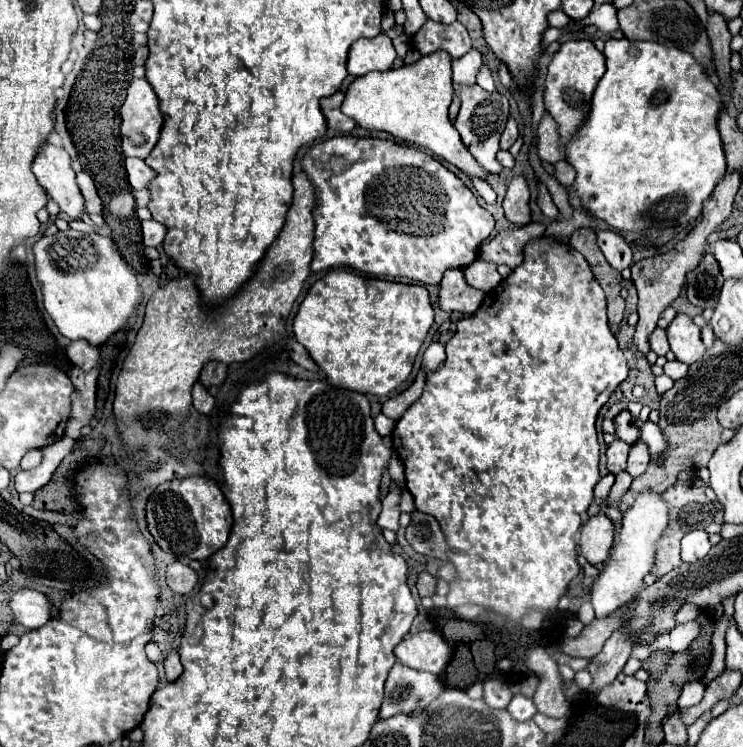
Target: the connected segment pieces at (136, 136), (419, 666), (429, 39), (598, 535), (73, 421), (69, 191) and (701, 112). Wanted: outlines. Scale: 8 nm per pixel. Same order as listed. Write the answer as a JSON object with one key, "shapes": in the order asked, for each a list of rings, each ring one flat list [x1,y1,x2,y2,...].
{"shapes":[[[136,78,130,82,128,90,126,90,126,100,122,102,120,112,120,134,122,134,122,152,124,156,136,156,136,158,148,158,148,154,152,152,154,144,160,138,160,128,164,122,164,116,160,112,160,100,154,94,154,90,150,88,150,84,142,78]],[[418,632,414,636,406,636,394,652,400,664,436,676,444,672,452,658,452,646,438,632]],[[434,20,424,22,424,26,412,38,412,44,422,56,444,50,450,54,452,60,462,58,472,48,468,30,460,22,442,24]],[[596,514,590,516,588,522,580,528,580,538,578,538,578,548,584,558,588,558,590,564,600,566,614,544,614,522,606,514]],[[72,366,68,376,70,376,76,392,72,394,72,412,70,412,70,420,66,426,66,436,78,440,80,428,90,422,90,418,94,416,94,410,96,410,98,366,92,368,90,372,84,372,78,366]],[[44,144,32,164,32,172,48,196,70,218,80,218,84,210,84,198,76,184,76,172,70,166,70,156,64,148]],[[610,38,604,56,606,72,594,90,590,112,564,150,566,162,576,170,576,180,568,186,570,198,578,198,590,216,616,232,666,230,686,224,692,218,696,220,702,212,702,202,726,172,724,150,716,128,716,116,722,106,718,88,694,56,678,48]]]}

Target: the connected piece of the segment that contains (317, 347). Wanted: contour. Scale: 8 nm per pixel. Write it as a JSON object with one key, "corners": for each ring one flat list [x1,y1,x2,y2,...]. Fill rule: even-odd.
{"corners":[[332,270,306,294,294,318,294,336,308,350,310,358,326,374,328,382,338,388,346,388,360,394,388,396,412,372,414,358,434,324,434,310,430,294,420,284,400,284,376,278,362,278,348,270]]}

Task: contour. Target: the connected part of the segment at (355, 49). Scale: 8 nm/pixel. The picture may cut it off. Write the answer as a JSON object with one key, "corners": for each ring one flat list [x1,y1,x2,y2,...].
{"corners":[[378,34,376,38,362,38,352,44,348,52,348,74,358,78,368,72,386,72,392,68,396,60,396,50,392,40,386,34]]}

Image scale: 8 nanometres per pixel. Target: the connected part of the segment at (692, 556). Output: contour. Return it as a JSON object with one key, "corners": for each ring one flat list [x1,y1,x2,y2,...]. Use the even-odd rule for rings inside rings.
{"corners":[[694,530,694,532,688,532,684,538,682,538,682,560,684,562,694,562,694,560,700,560,708,554,708,550,712,548,710,540,708,540,708,534,704,530]]}

